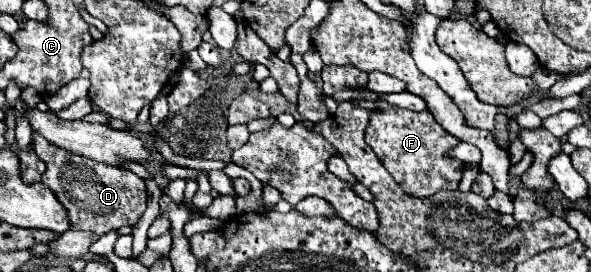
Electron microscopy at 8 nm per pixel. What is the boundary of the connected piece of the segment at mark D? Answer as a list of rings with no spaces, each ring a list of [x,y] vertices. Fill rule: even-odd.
[[[32,133],[32,147],[36,155],[46,163],[46,171],[42,175],[42,183],[62,201],[68,209],[72,229],[92,231],[96,235],[106,235],[112,229],[120,229],[124,225],[136,225],[142,217],[148,201],[146,183],[128,169],[110,167],[104,163],[90,161],[86,157],[72,155],[50,141],[46,141],[40,133]]]

